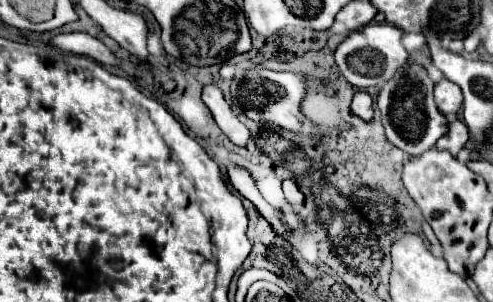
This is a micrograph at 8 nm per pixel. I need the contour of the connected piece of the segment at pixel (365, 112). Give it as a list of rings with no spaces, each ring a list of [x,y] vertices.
[[[358,92],[352,100],[352,112],[356,112],[356,116],[360,116],[362,120],[372,120],[374,116],[372,96],[368,96],[366,92]]]

